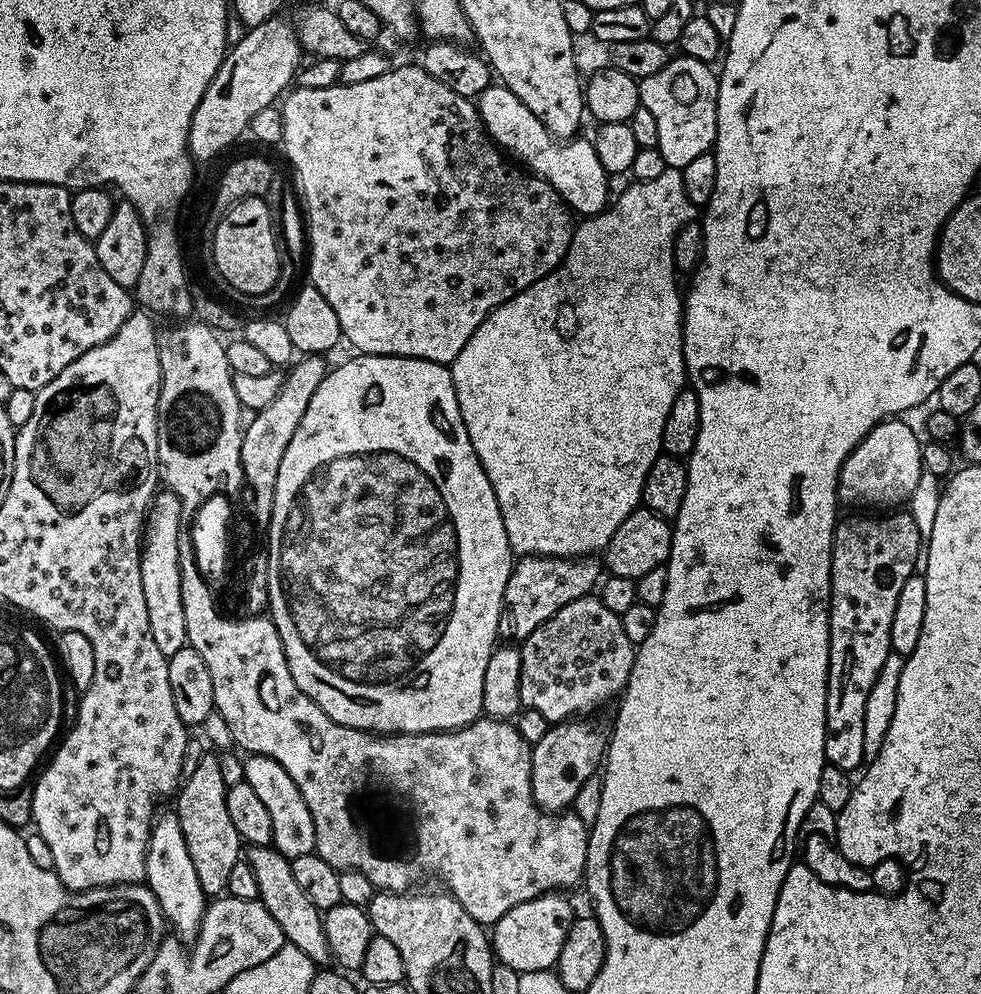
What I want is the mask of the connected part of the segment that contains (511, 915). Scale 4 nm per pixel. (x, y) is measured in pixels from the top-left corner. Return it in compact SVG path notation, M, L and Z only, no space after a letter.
M559 891L548 892L544 896L530 898L530 902L522 902L522 906L514 906L514 910L506 910L506 914L502 914L502 918L490 932L490 943L495 959L520 973L546 972L555 969L558 954L562 954L562 942L566 942L566 934L574 919L572 904L564 896L567 895Z

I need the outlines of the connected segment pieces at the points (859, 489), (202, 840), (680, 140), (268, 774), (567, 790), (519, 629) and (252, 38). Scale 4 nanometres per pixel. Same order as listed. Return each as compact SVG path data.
M889 418L882 421L874 426L874 430L867 432L859 446L848 455L836 487L841 505L877 504L880 507L877 509L888 510L910 500L919 476L925 471L920 457L922 440L916 437L915 430L904 420L907 419Z
M205 754L198 766L183 777L174 796L174 811L182 826L182 838L186 838L186 850L190 850L198 882L202 882L202 890L208 898L219 898L227 893L230 873L242 858L240 835L238 830L234 830L234 822L230 822L230 813L226 811L227 792L226 782L222 782L219 759Z
M683 54L669 59L668 64L656 74L639 81L640 102L653 114L658 126L656 148L661 152L667 167L685 168L698 158L698 154L709 151L716 143L716 111L718 110L718 90L720 82L717 73L711 67Z
M249 755L244 760L244 783L254 789L254 794L266 806L270 814L270 827L274 829L271 847L281 852L287 860L302 858L302 854L310 854L316 850L316 831L314 818L310 818L310 806L306 806L306 798L302 798L302 790L294 786L294 778L286 774L286 769L274 758Z
M588 718L553 723L542 742L532 745L532 797L544 812L559 814L571 809L582 782L601 771L606 759L606 732L584 719Z
M522 556L512 565L504 591L504 611L500 614L499 635L508 642L522 642L542 622L549 620L562 606L589 595L602 576L602 564L596 558L562 556Z
M275 16L260 25L249 27L242 40L225 53L222 66L192 115L188 131L192 158L208 160L234 143L242 132L244 134L254 116L273 105L293 83L301 67L301 55L300 40L290 20L288 22L282 16Z

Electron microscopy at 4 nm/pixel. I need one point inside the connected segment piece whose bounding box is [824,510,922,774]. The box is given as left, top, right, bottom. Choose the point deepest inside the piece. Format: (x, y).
(872, 556)

